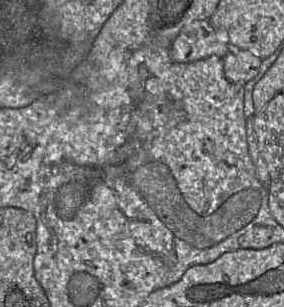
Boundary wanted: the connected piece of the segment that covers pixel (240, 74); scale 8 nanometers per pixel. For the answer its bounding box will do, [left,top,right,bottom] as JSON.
[223,50,262,84]

